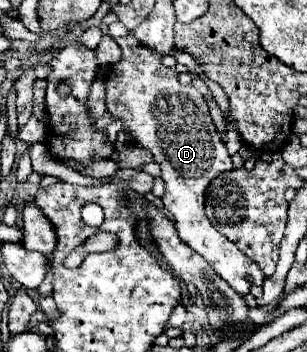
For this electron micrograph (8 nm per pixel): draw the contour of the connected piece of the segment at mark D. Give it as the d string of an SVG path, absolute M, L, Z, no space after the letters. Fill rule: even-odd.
M132 35L116 41L122 49L122 59L106 77L106 103L110 113L114 119L122 119L124 129L134 139L133 143L148 149L154 155L154 161L162 167L160 177L166 183L162 203L174 217L180 239L200 253L236 293L248 295L252 285L262 285L262 269L250 261L234 241L218 233L204 213L204 195L212 179L216 179L218 173L234 169L226 145L210 119L204 97L196 87L180 85L176 71L162 65L162 55L138 43Z

